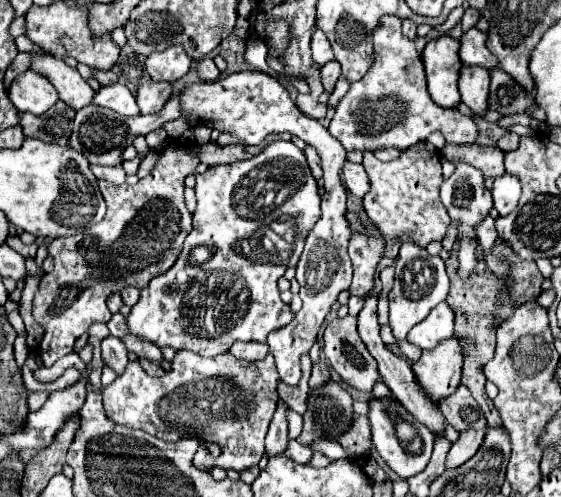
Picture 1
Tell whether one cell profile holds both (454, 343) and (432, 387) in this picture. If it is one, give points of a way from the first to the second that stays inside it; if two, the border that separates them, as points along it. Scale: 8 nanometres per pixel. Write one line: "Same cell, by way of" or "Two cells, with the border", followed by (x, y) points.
Same cell, by way of (443, 365)

